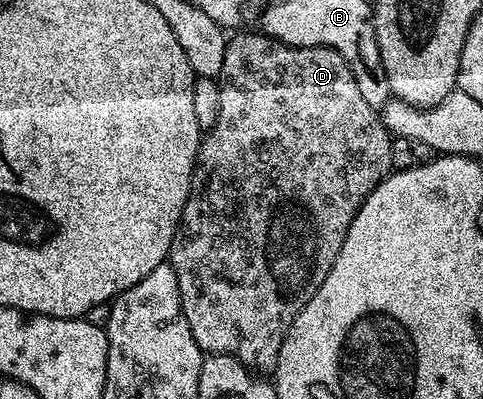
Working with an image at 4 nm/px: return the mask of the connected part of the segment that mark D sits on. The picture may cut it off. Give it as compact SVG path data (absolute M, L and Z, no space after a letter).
M241 31L230 36L225 46L221 76L217 81L219 119L215 119L215 127L208 129L202 136L201 146L197 149L197 165L193 169L191 191L187 195L181 221L173 236L167 263L175 271L175 279L179 279L183 315L202 354L226 353L245 364L246 369L269 375L277 368L279 351L299 311L307 307L315 291L319 291L323 279L327 279L359 207L394 168L393 137L382 123L378 110L373 109L367 99L363 99L359 83L355 83L355 75L351 75L351 67L347 67L339 51L329 49L326 45L284 45L274 37L266 37L260 31L249 32L251 31Z

